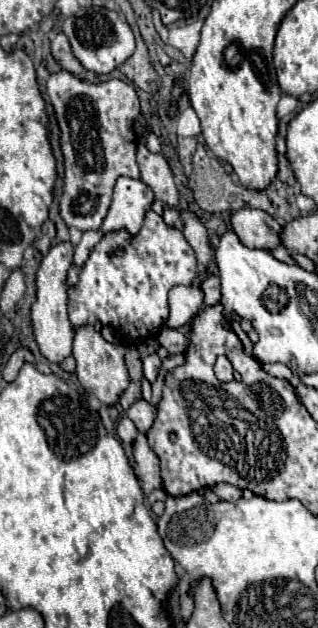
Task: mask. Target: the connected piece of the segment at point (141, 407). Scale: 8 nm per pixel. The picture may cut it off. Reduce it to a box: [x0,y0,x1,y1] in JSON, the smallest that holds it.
[126,397,156,433]

